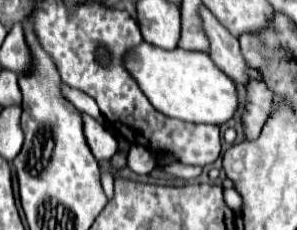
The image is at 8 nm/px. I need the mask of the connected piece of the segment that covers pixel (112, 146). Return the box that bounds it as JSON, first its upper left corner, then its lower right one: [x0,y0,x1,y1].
[81,113,117,161]

